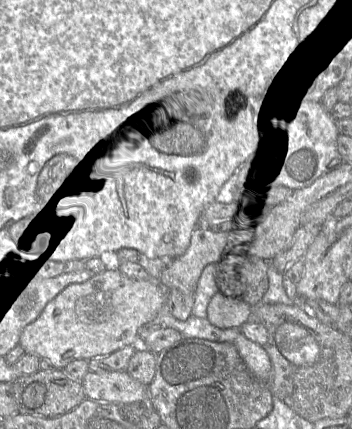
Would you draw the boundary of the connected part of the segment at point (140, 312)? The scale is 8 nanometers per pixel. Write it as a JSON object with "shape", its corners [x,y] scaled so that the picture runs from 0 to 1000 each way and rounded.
{"shape":[[[295,629],[236,660],[199,662],[182,671],[151,699],[145,699],[122,720],[111,739],[88,755],[82,755],[63,774],[54,793],[54,804],[68,814],[74,825],[94,825],[116,837],[139,839],[153,860],[179,860],[190,848],[210,839],[239,837],[256,839],[261,834],[301,830],[338,816],[361,804],[386,804],[392,767],[412,753],[438,746],[463,709],[472,704],[477,674],[452,650],[426,648],[418,653],[375,650],[330,629]]]}

